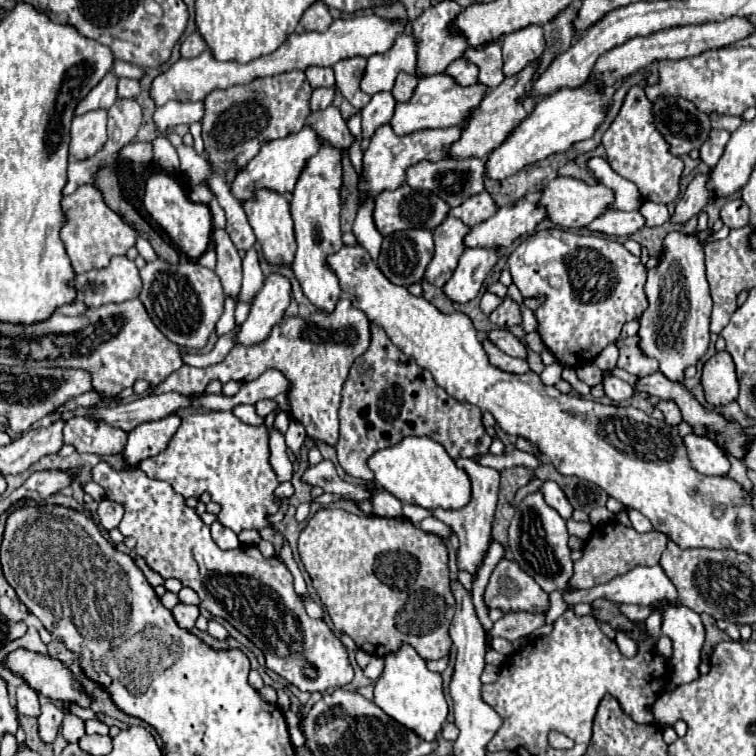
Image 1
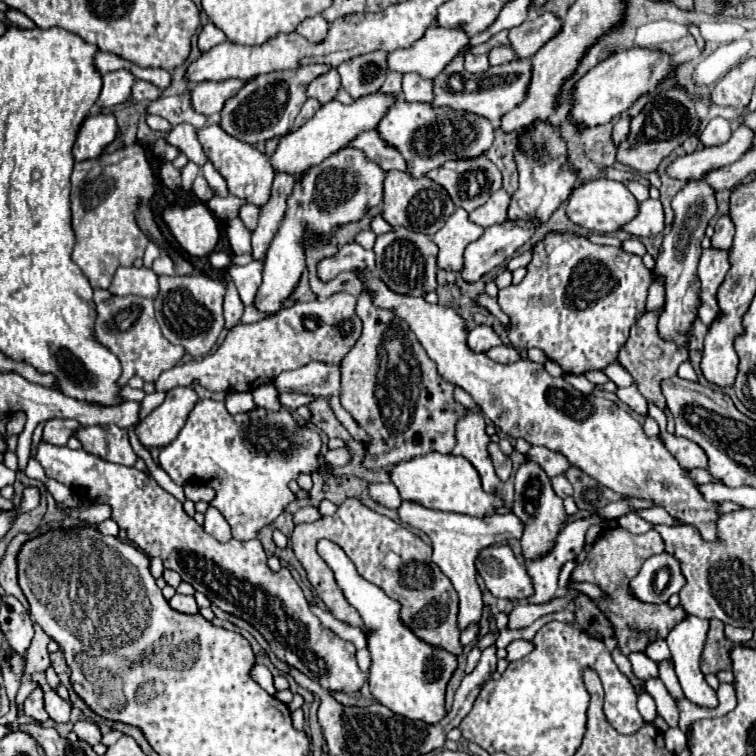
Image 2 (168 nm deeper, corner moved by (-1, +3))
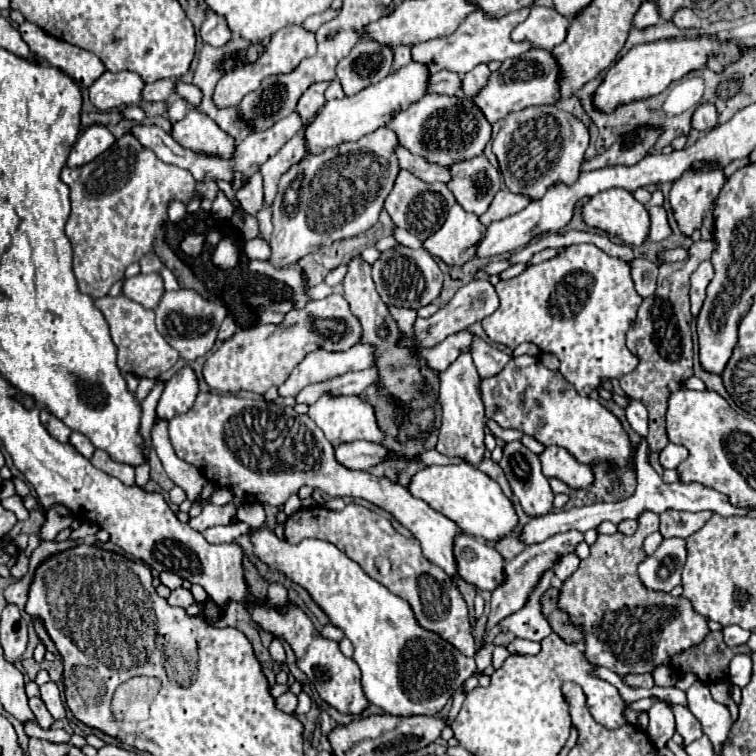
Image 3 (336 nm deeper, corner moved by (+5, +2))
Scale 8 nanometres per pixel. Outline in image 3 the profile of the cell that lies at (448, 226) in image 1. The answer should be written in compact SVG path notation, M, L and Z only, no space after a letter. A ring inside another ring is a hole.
M458 203L448 211L444 225L424 241L430 255L440 257L446 265L464 265L476 253L486 227L476 215L466 213Z

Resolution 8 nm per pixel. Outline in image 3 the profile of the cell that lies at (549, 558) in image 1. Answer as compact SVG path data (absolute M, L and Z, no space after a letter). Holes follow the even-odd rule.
M520 441L506 443L500 467L526 515L544 517L552 511L554 493L548 479L542 475L536 453L528 451Z

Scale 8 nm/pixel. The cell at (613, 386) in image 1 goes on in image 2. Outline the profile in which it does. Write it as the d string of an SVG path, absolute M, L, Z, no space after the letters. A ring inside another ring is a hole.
M628 386L628 388L618 388L616 396L626 402L636 414L642 414L642 416L648 416L648 402L644 400L644 396L638 392L636 386Z

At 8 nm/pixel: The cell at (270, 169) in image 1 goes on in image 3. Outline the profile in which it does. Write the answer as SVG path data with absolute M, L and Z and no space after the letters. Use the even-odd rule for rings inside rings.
M408 63L406 67L390 73L380 83L374 83L354 97L344 99L332 99L328 101L322 111L308 123L306 129L306 151L308 153L322 153L334 145L346 143L346 141L358 141L362 135L368 135L376 131L378 127L386 125L394 113L406 109L414 101L420 101L426 93L426 79L428 79L428 67L420 63Z

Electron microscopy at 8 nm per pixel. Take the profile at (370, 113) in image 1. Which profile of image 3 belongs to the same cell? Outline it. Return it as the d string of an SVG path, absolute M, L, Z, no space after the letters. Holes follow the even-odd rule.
M400 45L394 49L394 65L392 71L398 71L402 65L408 65L412 61L410 57L410 47L408 45Z

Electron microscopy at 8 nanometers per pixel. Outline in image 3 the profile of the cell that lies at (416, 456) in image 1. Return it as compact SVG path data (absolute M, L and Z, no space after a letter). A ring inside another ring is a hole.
M458 463L458 465L446 465L446 467L424 467L416 475L412 475L408 491L426 501L432 509L440 511L448 519L452 519L462 533L476 535L486 539L488 543L496 543L502 537L506 537L516 527L516 513L510 503L510 499L502 493L500 485L496 481L490 481L482 471L478 471L470 463Z

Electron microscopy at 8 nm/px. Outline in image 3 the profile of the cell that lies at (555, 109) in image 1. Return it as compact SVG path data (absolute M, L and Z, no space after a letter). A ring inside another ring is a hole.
M704 37L688 39L688 41L662 39L662 41L654 41L654 43L636 45L608 69L604 81L598 85L598 89L594 93L592 103L594 103L594 107L598 111L612 113L620 105L626 105L626 103L632 103L632 101L640 101L640 99L648 99L652 95L658 95L672 81L682 79L690 71L702 69L706 65L706 57L710 53L712 55L722 55L724 61L730 63L730 61L738 59L740 49L736 45L732 45L732 43L718 43L718 41L710 41L710 39L704 39Z

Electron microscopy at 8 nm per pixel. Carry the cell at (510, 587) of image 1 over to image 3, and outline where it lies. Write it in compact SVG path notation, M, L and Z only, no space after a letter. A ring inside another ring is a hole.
M460 535L454 543L458 575L480 591L494 591L504 577L504 557L486 541L470 535Z

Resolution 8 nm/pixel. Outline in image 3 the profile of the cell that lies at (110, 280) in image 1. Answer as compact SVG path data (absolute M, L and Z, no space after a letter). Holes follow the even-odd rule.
M138 273L134 277L124 279L122 293L128 299L144 305L146 309L154 309L164 293L164 285L162 285L162 279L158 273L148 273L148 275Z

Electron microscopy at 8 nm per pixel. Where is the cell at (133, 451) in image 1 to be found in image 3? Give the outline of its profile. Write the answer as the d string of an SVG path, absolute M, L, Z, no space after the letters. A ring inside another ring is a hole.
M182 367L170 381L166 381L162 397L156 407L156 419L170 421L176 415L186 413L198 395L198 381L190 367Z

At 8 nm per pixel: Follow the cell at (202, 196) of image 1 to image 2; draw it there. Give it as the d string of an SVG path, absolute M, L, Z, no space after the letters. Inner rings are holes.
M214 196L214 198L208 202L208 208L214 212L216 218L228 222L228 220L232 220L232 218L238 216L240 206L244 206L244 204L246 204L244 198L236 198L236 196L218 198L218 196Z

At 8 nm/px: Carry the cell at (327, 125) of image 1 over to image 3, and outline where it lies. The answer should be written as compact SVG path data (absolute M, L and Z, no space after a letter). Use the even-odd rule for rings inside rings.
M398 147L394 153L396 153L396 157L398 157L400 169L406 169L406 171L414 173L418 179L428 181L428 183L434 183L434 181L444 181L444 183L448 183L448 181L450 181L448 167L430 165L430 163L426 163L422 157L412 155L412 153L410 153L408 149L404 149L404 147Z

